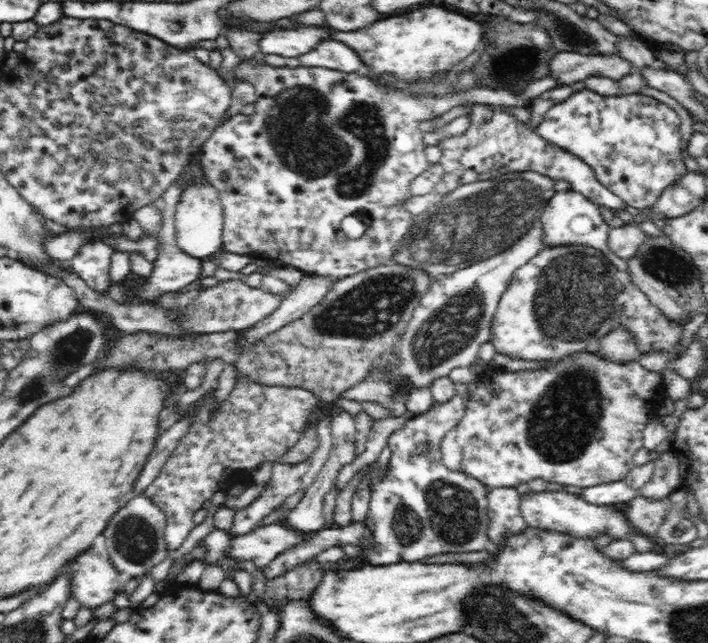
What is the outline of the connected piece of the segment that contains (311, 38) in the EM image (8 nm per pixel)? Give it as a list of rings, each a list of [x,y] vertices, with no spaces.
[[[300,25],[296,30],[276,29],[264,31],[260,40],[261,55],[276,54],[286,58],[297,58],[307,54],[321,41],[331,40],[333,29],[326,26]]]

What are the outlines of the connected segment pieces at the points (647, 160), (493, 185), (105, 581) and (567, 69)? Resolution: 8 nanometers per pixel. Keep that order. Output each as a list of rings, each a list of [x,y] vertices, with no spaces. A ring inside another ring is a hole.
[[[589,89],[574,92],[569,98],[566,98],[564,102],[554,104],[554,106],[552,106],[552,108],[550,108],[550,110],[548,110],[548,112],[544,115],[542,122],[534,129],[538,135],[546,139],[546,141],[550,142],[550,144],[571,152],[574,156],[584,161],[586,165],[592,167],[598,182],[610,190],[610,192],[613,192],[616,196],[618,196],[618,198],[621,198],[626,207],[630,206],[630,208],[639,208],[639,210],[642,210],[642,208],[654,206],[654,204],[656,204],[656,200],[660,198],[660,194],[662,194],[662,192],[664,192],[670,184],[676,183],[679,179],[686,176],[686,174],[689,174],[686,164],[682,158],[682,142],[680,141],[682,138],[680,137],[681,135],[679,131],[680,117],[678,117],[678,114],[674,112],[672,108],[666,106],[666,104],[662,104],[662,102],[658,102],[658,100],[655,100],[650,96],[644,96],[640,93],[623,96],[601,96]]]
[[[529,171],[500,174],[488,181],[458,186],[443,195],[436,205],[414,216],[409,234],[388,263],[423,270],[435,280],[442,274],[452,274],[492,258],[510,248],[539,222],[547,202],[554,198],[554,184],[552,178]]]
[[[92,548],[66,564],[73,574],[71,596],[82,607],[94,609],[112,602],[123,591],[125,578],[118,573],[112,562],[94,554]]]
[[[558,51],[550,64],[550,76],[558,83],[557,88],[596,76],[618,81],[638,72],[639,69],[628,60],[618,55],[603,56],[602,53],[598,56],[586,56]]]

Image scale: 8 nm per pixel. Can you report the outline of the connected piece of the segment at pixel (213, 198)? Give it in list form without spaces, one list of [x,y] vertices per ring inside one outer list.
[[[194,180],[190,182],[178,198],[173,217],[176,242],[180,250],[183,250],[192,258],[203,260],[206,260],[212,254],[218,254],[218,249],[223,246],[223,206],[218,191],[209,181]]]

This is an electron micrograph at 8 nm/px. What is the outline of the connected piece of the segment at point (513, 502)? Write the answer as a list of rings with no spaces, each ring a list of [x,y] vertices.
[[[496,486],[488,488],[487,536],[500,548],[504,546],[506,534],[522,532],[527,529],[527,523],[521,514],[520,494],[516,488]]]

